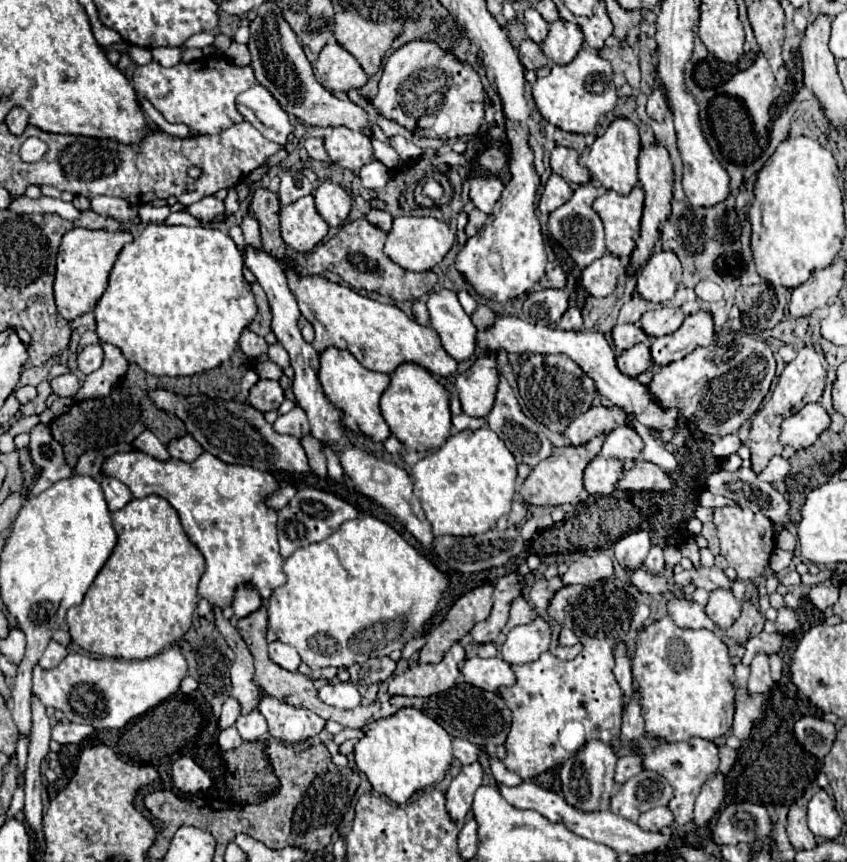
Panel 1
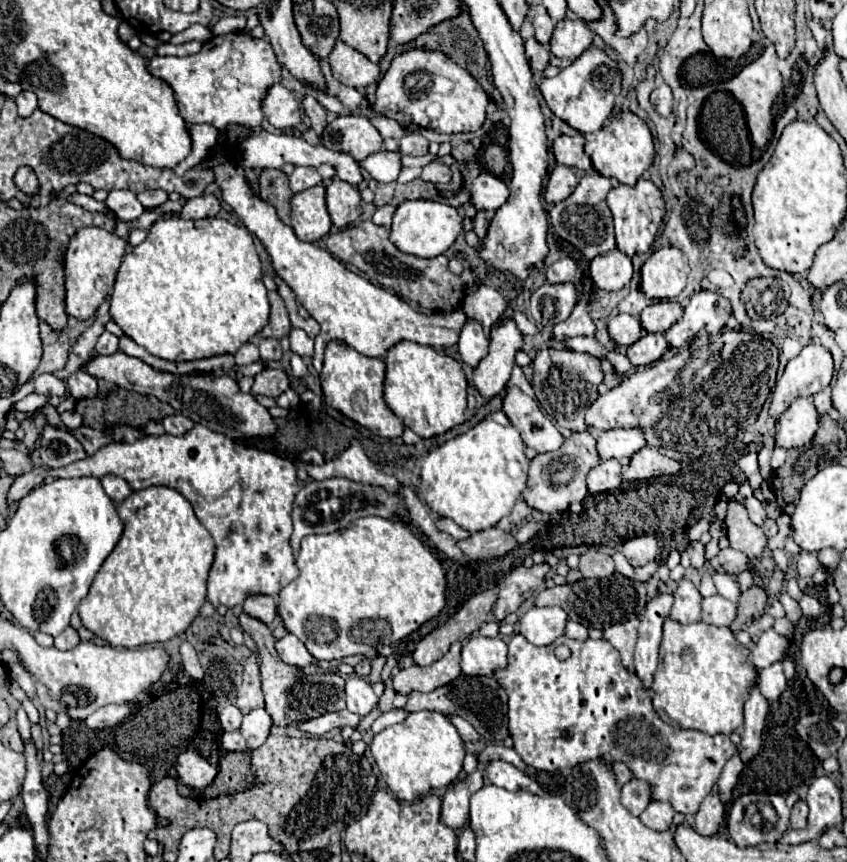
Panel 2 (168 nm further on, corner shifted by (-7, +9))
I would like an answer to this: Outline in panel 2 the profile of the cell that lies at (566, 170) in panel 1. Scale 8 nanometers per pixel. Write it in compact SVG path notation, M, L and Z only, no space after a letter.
M581 134L573 136L573 138L571 136L559 136L553 142L553 154L555 154L559 164L589 172L593 168L593 164L591 164L591 158L583 152L583 144L585 144L585 138Z

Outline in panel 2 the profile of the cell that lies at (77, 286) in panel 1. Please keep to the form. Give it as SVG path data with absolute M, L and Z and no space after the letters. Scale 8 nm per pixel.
M87 226L75 232L69 240L65 252L65 290L67 290L67 314L79 320L93 318L99 304L111 294L117 270L129 248L127 238L117 236L115 232L107 232L97 226Z

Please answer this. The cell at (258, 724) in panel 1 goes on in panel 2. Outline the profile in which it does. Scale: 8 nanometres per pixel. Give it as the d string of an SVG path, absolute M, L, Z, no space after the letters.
M257 708L257 710L251 710L249 714L243 716L243 724L241 724L241 734L243 738L247 740L247 748L253 750L253 748L259 748L267 736L269 736L269 730L271 730L271 718L269 718L269 712L265 708Z

